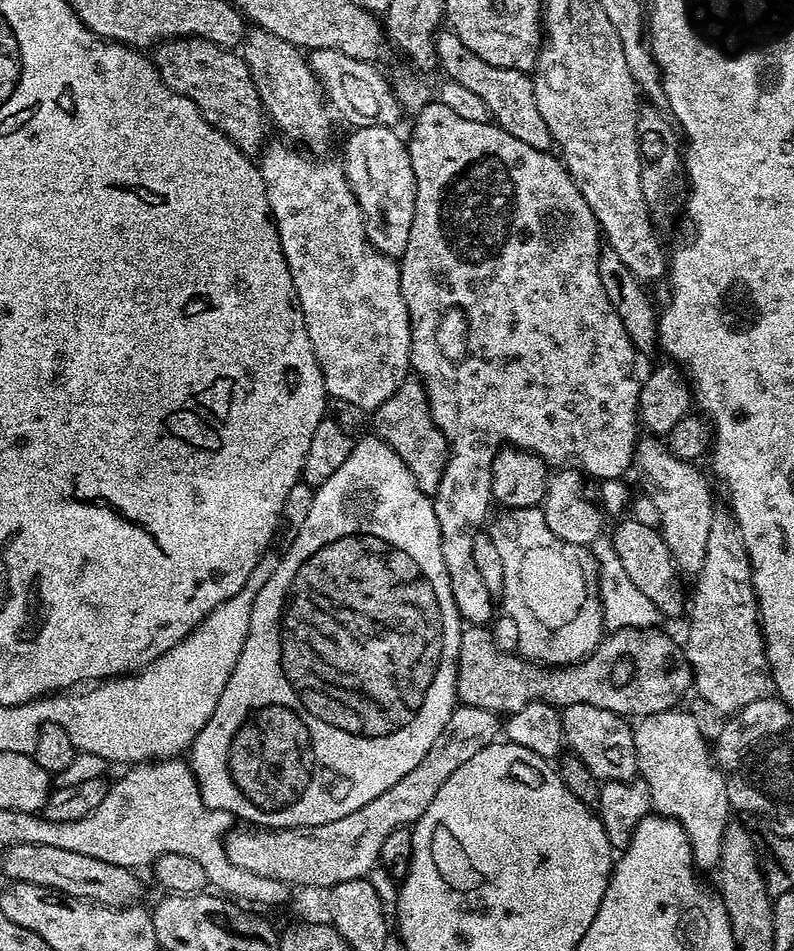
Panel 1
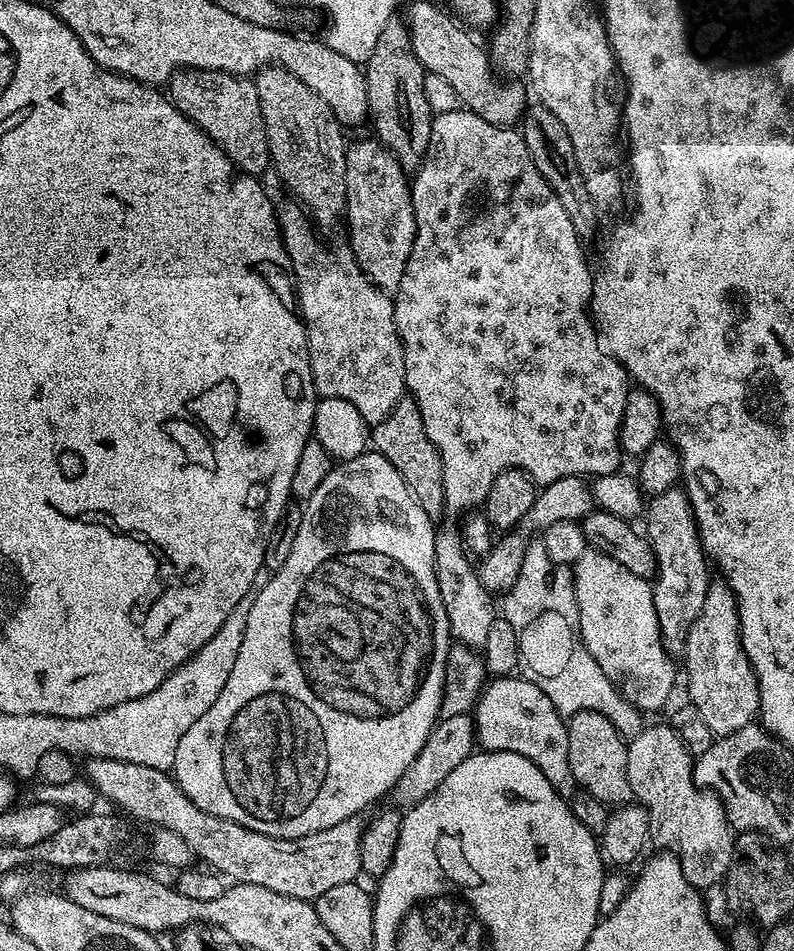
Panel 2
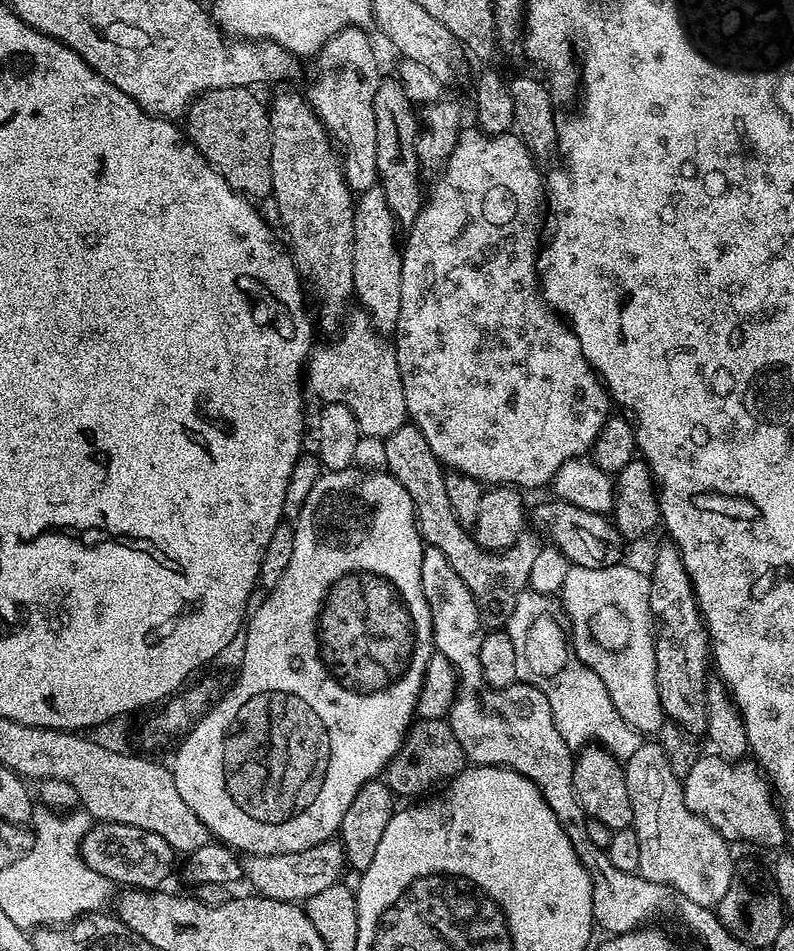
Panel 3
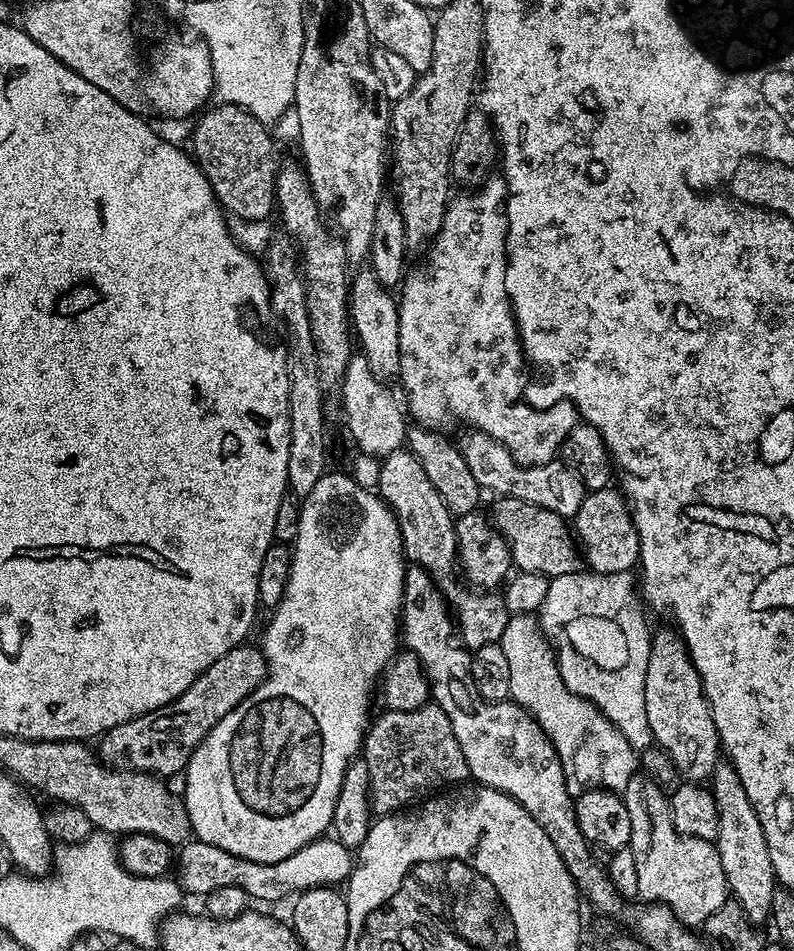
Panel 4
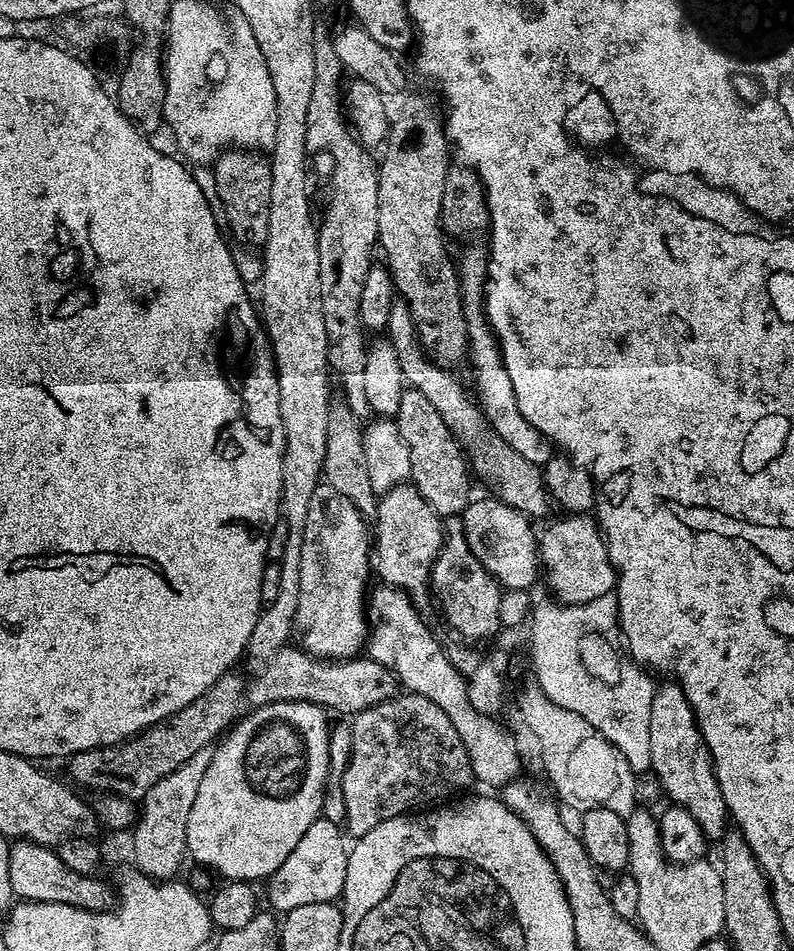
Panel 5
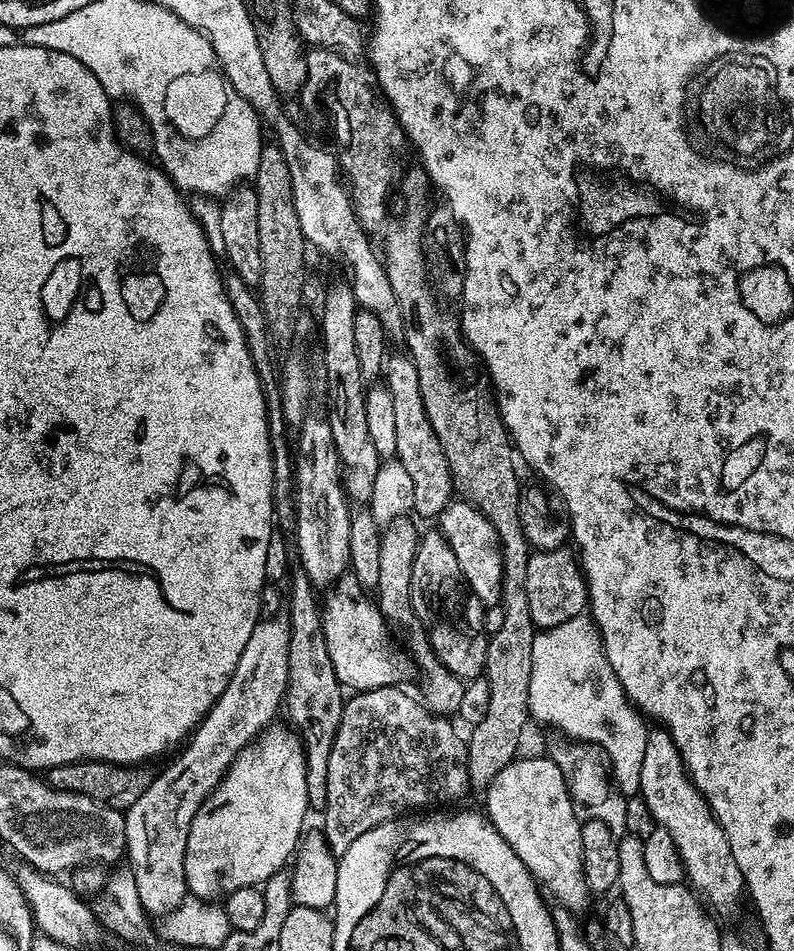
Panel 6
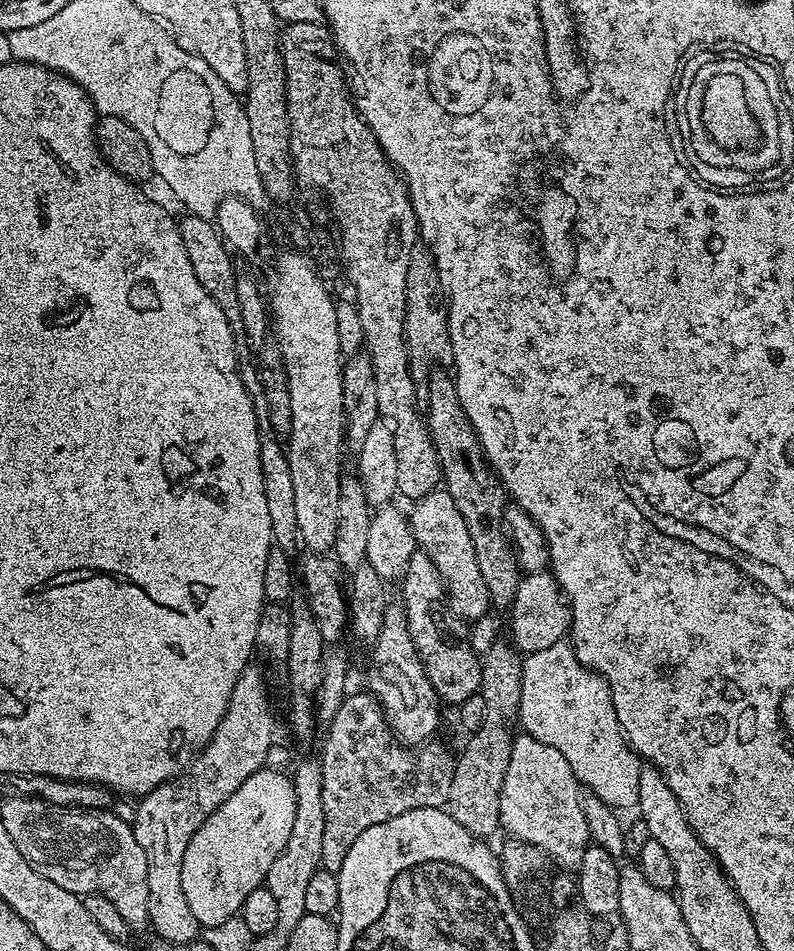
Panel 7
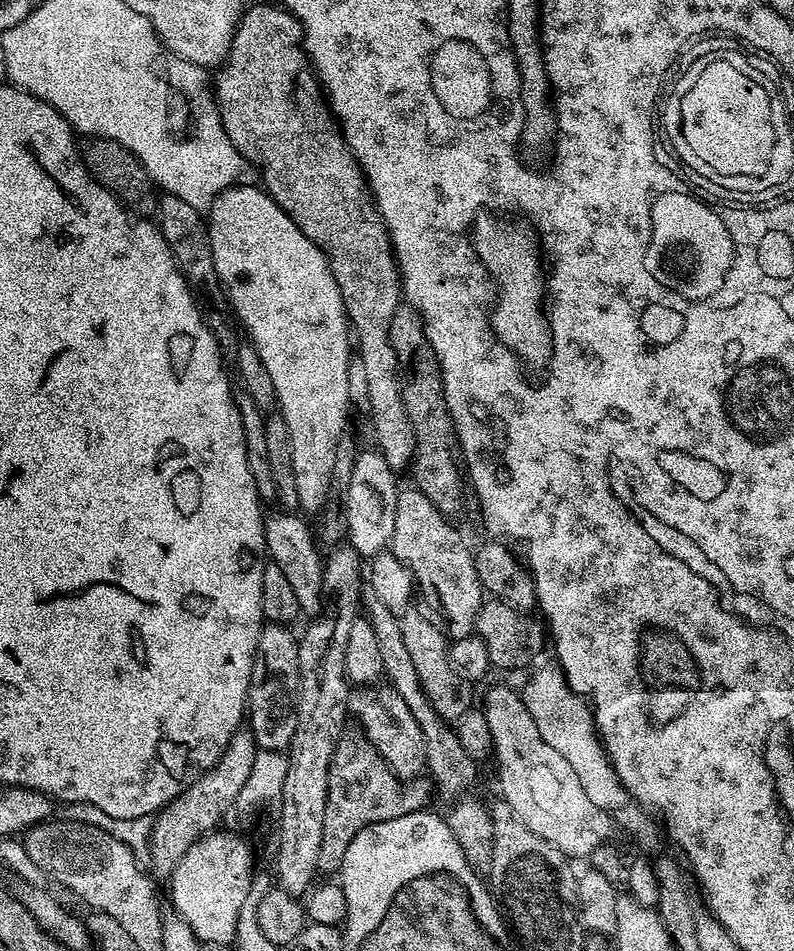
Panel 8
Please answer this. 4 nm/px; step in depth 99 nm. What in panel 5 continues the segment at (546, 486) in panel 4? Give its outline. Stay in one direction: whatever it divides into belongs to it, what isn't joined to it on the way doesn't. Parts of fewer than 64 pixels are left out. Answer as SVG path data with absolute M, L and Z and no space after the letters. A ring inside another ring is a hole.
M401 300L393 301L391 306L386 338L398 354L398 362L401 363L405 383L418 390L433 403L434 410L441 415L447 428L457 438L473 475L475 477L477 475L490 484L495 490L493 492L495 497L504 504L518 509L530 518L544 515L548 508L550 509L550 502L546 495L543 471L539 465L526 462L526 458L523 458L512 447L507 446L505 440L488 426L488 421L479 405L469 393L466 394L449 369L442 368L428 359L427 352L417 338L416 327L408 305Z

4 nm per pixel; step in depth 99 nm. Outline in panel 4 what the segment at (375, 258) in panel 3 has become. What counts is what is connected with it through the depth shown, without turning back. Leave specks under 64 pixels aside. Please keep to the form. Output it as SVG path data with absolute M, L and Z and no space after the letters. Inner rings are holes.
M360 270L351 279L348 296L348 311L352 322L352 332L358 341L359 351L366 358L370 370L382 382L388 382L400 374L400 335L398 334L398 318L400 310L398 300L389 289L378 282L378 278L370 270Z

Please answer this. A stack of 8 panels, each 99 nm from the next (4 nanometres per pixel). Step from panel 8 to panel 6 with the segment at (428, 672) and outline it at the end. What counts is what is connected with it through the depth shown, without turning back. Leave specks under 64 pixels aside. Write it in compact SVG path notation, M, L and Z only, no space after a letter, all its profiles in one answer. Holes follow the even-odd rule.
M432 526L425 536L423 533L417 539L410 598L412 616L426 625L432 641L432 652L440 660L440 665L457 681L481 679L486 666L489 637L484 630L486 605L472 592L458 566L458 558L454 558L454 550L450 550L450 542L446 542L439 527Z

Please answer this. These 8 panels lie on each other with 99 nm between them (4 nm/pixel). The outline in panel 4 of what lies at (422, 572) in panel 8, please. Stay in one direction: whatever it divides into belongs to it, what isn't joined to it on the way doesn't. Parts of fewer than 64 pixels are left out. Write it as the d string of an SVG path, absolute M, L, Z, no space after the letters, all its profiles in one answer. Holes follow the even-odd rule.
M500 496L490 511L490 519L508 539L513 565L521 572L541 572L546 577L574 574L585 567L585 557L569 521L552 510L531 505L520 498Z

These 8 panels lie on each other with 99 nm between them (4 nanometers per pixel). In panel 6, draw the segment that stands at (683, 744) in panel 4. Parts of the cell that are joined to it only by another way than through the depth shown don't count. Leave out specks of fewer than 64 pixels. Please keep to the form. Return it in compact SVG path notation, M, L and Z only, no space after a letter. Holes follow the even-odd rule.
M656 726L648 733L646 755L642 760L642 778L640 779L639 799L644 799L647 815L656 820L659 827L674 838L674 846L678 846L678 854L684 863L684 874L687 883L702 897L703 903L717 917L732 916L740 908L740 892L745 891L742 870L738 870L738 862L734 862L734 854L730 850L730 842L726 838L726 830L714 818L708 805L708 799L694 786L688 767L684 765L682 754L674 742L672 735L663 727Z

